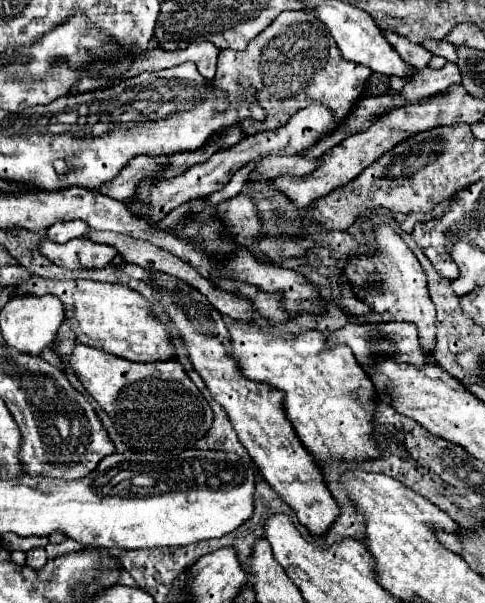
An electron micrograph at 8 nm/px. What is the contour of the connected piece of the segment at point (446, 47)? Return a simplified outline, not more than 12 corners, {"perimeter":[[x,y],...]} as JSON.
{"perimeter":[[422,41],[432,55],[456,63],[456,47],[448,41]]}

